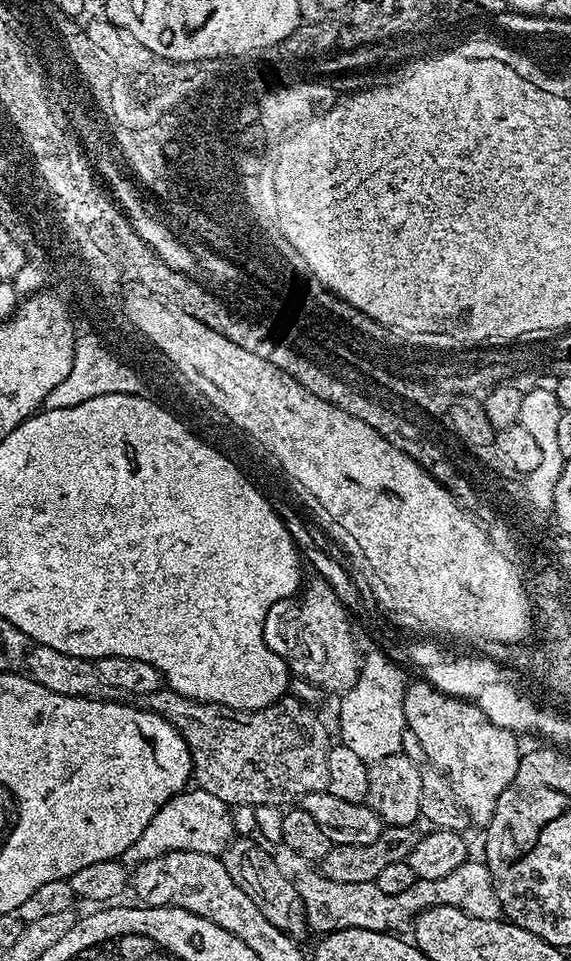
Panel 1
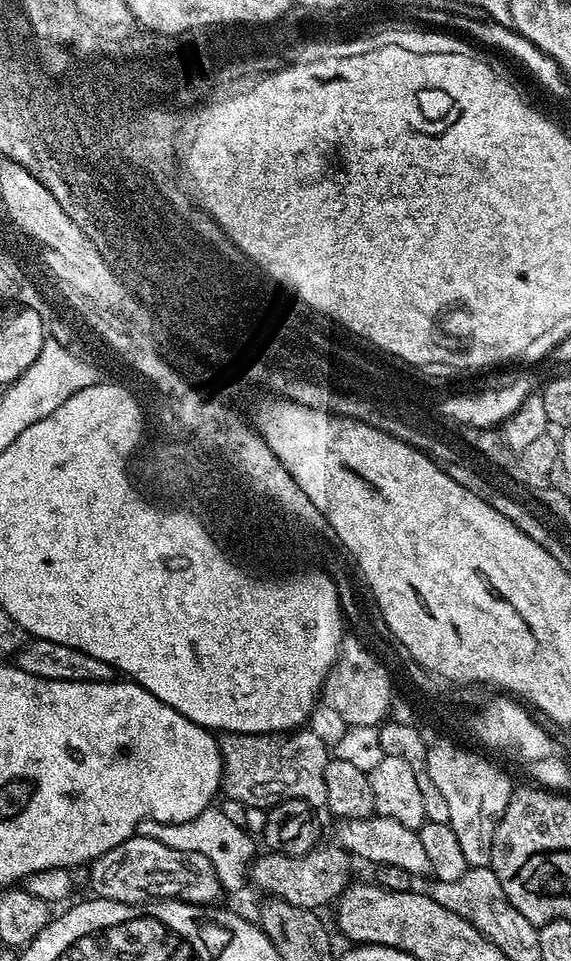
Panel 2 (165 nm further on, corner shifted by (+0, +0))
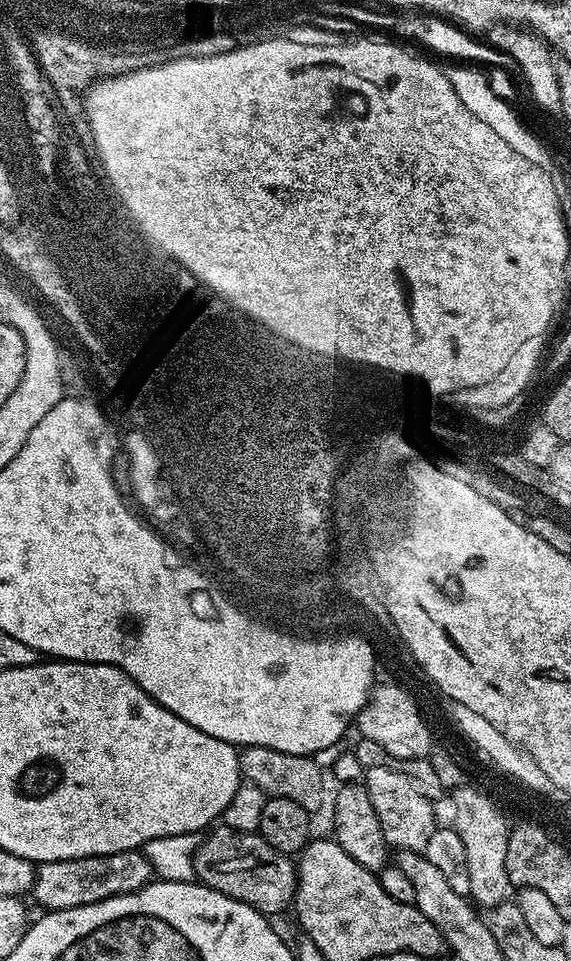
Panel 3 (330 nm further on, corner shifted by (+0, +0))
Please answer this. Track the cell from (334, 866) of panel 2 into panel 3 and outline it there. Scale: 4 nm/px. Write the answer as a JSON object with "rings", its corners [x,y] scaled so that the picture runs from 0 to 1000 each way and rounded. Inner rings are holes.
{"rings":[[[378,860],[352,873],[340,901],[349,919],[417,939],[431,939],[431,943],[476,955],[518,934],[518,899],[504,895],[510,894],[480,886],[448,866],[412,866]]]}

